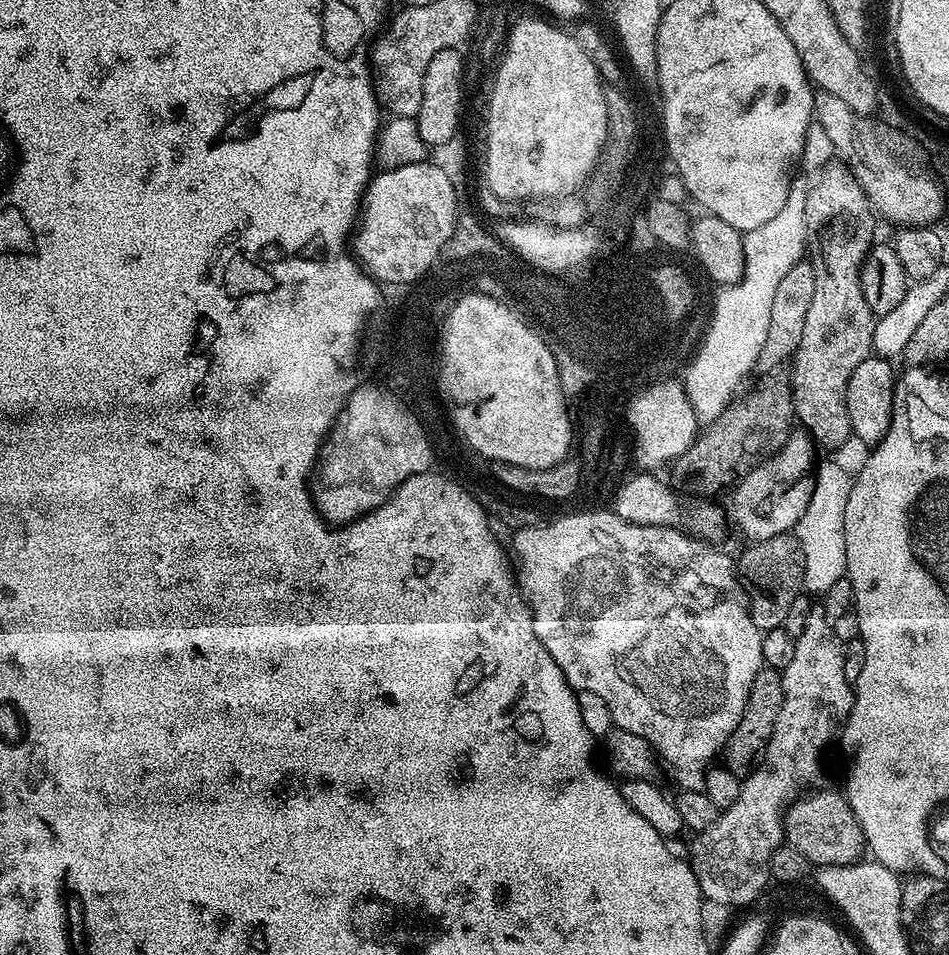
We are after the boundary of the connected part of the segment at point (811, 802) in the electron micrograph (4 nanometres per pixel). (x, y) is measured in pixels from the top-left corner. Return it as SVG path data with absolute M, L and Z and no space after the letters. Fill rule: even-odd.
M816 792L813 796L807 795L793 800L785 811L784 830L787 843L797 848L812 866L857 863L865 855L866 839L847 795L840 793L839 796L836 792Z

